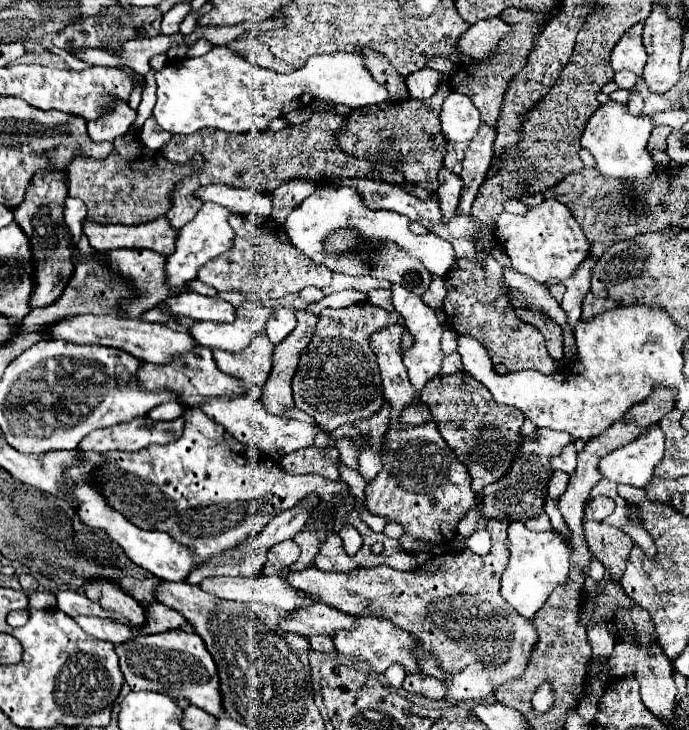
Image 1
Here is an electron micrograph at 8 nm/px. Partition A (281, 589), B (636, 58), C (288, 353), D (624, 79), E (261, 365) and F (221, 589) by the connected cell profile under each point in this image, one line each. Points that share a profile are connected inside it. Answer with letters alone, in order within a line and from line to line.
A F
B
C
D
E

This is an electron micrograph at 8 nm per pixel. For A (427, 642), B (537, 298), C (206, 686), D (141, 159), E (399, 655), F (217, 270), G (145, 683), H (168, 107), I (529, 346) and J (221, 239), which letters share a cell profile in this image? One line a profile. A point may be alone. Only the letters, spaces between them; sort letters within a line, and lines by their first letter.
A
B
C G
D
E
F
H
I
J

